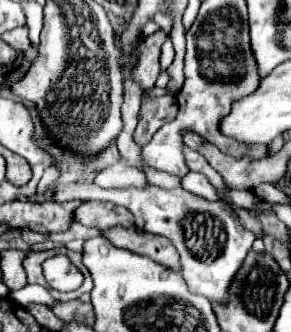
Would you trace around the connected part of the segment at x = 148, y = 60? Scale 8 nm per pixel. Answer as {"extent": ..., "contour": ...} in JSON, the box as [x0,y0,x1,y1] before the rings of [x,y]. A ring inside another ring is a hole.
{"extent":[134,30,168,88],"contour":[[[164,30],[154,32],[152,36],[148,36],[144,40],[144,44],[138,48],[138,64],[134,68],[134,80],[144,88],[154,88],[156,78],[160,76],[160,64],[158,64],[158,56],[160,56],[160,48],[162,44],[168,40],[168,34]]]}

